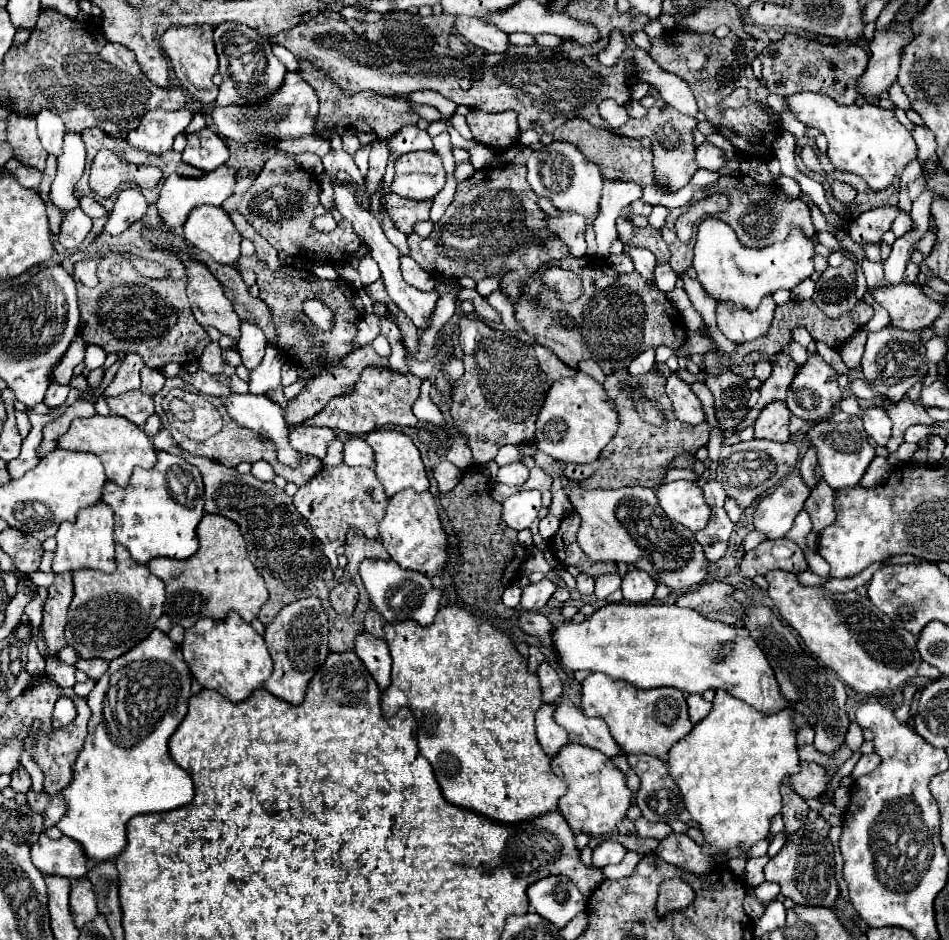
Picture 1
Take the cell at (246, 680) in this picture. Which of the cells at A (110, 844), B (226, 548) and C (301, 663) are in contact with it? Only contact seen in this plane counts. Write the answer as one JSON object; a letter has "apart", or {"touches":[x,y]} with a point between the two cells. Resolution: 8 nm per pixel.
{"A":{"touches":[185,662]},"B":{"touches":[220,619]},"C":{"touches":[270,657]}}

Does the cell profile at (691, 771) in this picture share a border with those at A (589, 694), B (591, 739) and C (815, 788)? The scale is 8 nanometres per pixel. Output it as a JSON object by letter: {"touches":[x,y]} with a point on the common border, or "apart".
{"A":{"touches":[678,741]},"B":"apart","C":{"touches":[798,772]}}

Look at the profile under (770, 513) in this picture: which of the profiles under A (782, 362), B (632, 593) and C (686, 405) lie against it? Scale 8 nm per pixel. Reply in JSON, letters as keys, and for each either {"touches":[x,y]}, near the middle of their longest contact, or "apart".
{"A":"apart","B":"apart","C":"apart"}

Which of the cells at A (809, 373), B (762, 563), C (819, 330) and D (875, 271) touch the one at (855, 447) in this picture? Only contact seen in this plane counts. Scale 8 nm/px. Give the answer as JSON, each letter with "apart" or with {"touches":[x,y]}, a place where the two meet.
{"A":{"touches":[826,417]},"B":"apart","C":"apart","D":"apart"}

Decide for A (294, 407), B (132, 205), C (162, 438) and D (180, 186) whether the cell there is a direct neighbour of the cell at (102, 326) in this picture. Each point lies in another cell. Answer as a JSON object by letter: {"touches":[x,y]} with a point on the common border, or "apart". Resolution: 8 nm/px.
{"A":"apart","B":{"touches":[128,227]},"C":"apart","D":{"touches":[158,216]}}

